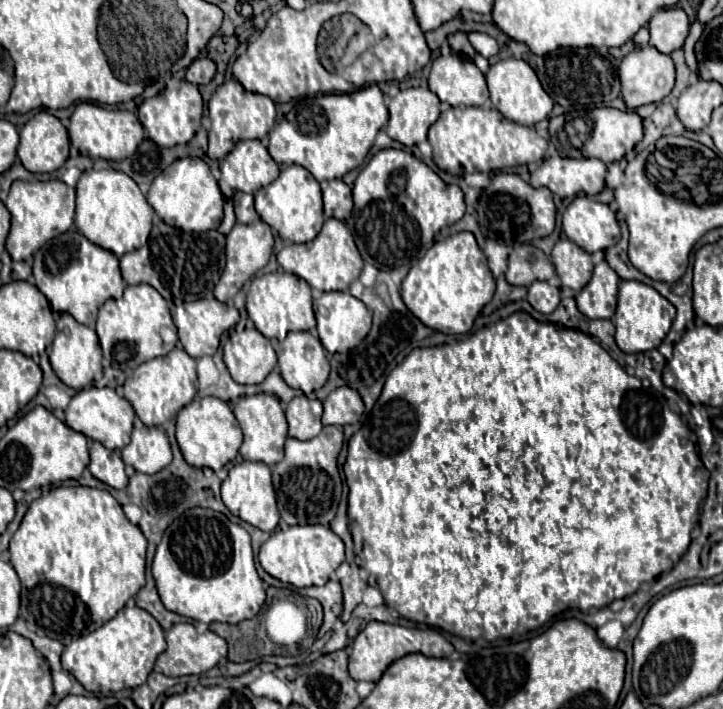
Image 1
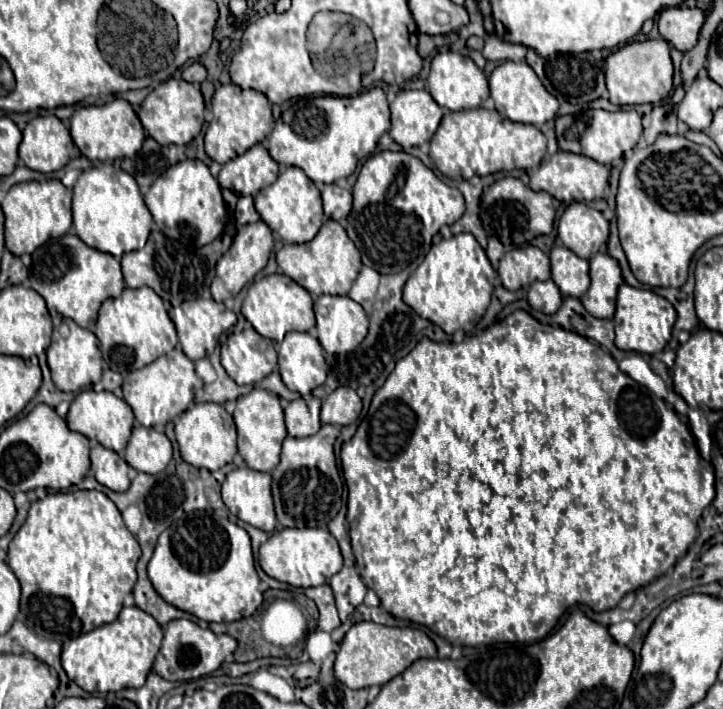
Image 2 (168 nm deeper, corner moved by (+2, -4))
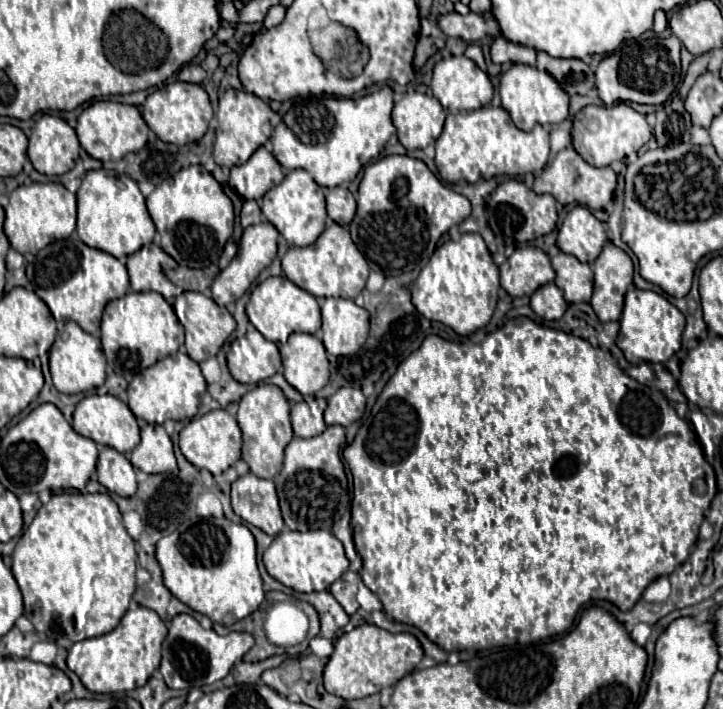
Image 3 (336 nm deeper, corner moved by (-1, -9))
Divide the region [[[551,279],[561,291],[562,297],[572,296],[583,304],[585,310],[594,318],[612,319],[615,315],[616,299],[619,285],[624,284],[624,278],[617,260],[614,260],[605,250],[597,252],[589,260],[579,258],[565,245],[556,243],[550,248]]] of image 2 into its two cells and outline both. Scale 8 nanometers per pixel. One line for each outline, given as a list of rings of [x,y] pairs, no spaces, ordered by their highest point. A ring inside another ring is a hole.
[[[556,243],[550,248],[551,279],[561,291],[562,297],[580,298],[589,289],[590,265],[565,245]]]
[[[605,250],[590,258],[590,285],[585,294],[578,298],[585,310],[594,318],[612,319],[615,315],[619,285],[624,278],[617,260]]]

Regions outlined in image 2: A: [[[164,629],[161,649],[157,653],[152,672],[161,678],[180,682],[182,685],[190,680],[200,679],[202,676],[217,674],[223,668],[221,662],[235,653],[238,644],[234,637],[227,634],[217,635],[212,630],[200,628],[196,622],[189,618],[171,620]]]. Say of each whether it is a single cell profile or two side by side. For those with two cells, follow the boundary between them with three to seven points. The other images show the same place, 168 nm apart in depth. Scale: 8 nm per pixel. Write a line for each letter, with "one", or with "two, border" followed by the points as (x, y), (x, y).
A: one

